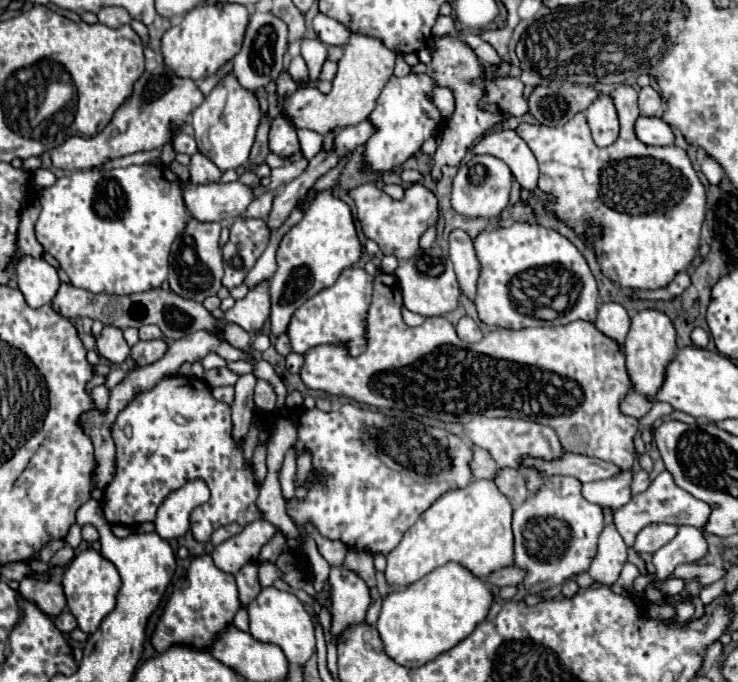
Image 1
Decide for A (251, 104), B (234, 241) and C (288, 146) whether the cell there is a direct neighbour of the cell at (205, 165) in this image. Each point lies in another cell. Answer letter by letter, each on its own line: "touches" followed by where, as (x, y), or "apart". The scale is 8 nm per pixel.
A: touches (211, 160)
B: apart
C: apart

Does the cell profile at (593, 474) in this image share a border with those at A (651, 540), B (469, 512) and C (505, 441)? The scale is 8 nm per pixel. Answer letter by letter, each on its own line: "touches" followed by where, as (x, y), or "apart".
A: apart
B: apart
C: touches (539, 459)

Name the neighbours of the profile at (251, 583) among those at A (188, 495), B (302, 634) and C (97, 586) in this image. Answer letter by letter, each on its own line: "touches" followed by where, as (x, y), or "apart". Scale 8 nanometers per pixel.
A: apart
B: touches (253, 598)
C: apart

